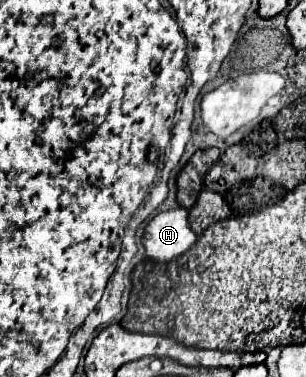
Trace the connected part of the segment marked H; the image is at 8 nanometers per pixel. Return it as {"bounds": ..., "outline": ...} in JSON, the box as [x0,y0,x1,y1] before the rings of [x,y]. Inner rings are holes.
{"bounds":[142,208,196,262],"outline":[[[172,208],[156,214],[144,228],[142,244],[146,256],[156,262],[170,262],[184,254],[196,242],[196,234],[188,224],[186,208]]]}

